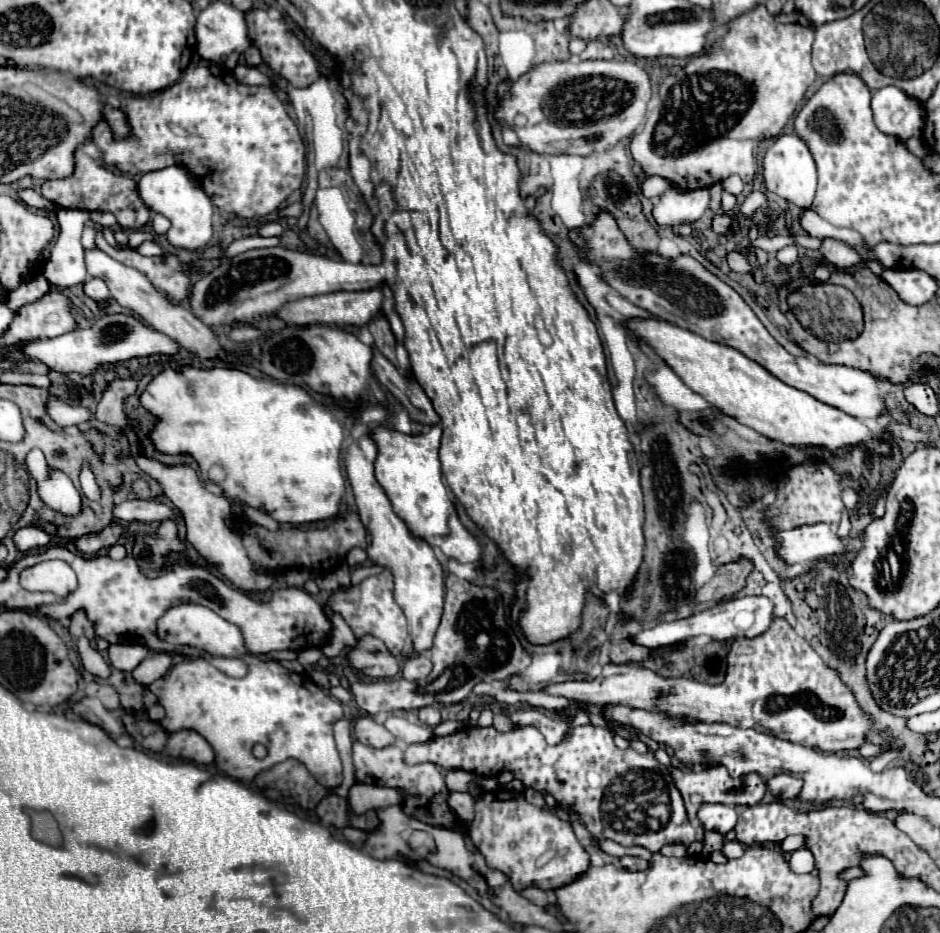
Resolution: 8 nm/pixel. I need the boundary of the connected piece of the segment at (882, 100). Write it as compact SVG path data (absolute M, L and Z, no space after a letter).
M896 87L878 89L872 95L872 111L876 127L886 135L908 141L910 137L920 137L922 133L922 105Z

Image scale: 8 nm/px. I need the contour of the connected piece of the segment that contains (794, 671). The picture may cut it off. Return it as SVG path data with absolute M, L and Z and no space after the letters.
M774 619L766 633L746 639L736 637L726 655L728 667L722 685L706 685L690 679L664 679L646 667L634 665L604 665L602 673L592 681L568 681L550 685L544 691L550 695L564 695L572 701L586 701L596 707L626 705L632 709L662 709L670 717L690 717L706 723L728 723L742 729L758 729L760 733L770 733L772 737L782 737L790 743L800 743L810 749L820 749L824 753L840 753L860 749L866 743L866 733L872 729L872 721L856 703L852 691L842 683L836 671L828 669L820 655L794 633L794 629L784 619Z

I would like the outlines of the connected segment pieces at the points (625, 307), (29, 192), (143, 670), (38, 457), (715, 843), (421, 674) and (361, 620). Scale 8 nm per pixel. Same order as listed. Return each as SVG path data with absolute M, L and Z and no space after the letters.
M614 293L606 295L606 303L608 303L608 305L612 305L612 307L616 307L616 311L618 311L618 313L622 313L624 317L650 317L650 313L642 311L640 307L632 305L630 301L626 301L626 299L622 299L622 297L614 295Z
M22 189L22 191L20 191L20 201L24 201L24 203L30 205L30 207L46 209L46 211L52 211L52 213L58 213L58 211L60 211L60 207L54 205L54 201L42 197L42 195L40 195L38 191L34 191L34 189Z
M152 653L134 669L132 677L140 685L150 685L158 677L164 677L166 671L170 669L170 665L172 665L172 659L168 653Z
M32 451L26 455L26 467L30 475L34 477L34 469L44 469L44 453L42 451Z
M704 831L703 850L705 856L709 856L713 851L720 851L724 845L722 834L714 831Z
M416 655L416 657L410 657L404 667L402 667L402 677L408 679L408 681L416 681L416 679L424 679L428 673L430 673L432 665L430 665L430 659L426 655Z
M386 569L384 573L368 577L358 585L334 591L330 595L326 607L330 607L330 611L334 611L334 613L340 613L356 637L364 637L364 635L378 637L386 643L390 653L394 653L394 657L398 657L408 639L408 623L406 623L402 609L396 605L392 591L394 591L392 573Z

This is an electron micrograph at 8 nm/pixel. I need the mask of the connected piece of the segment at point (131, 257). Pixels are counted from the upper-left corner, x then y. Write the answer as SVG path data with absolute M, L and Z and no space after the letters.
M100 229L96 237L96 247L108 253L112 259L120 261L122 265L134 267L140 273L144 273L154 283L154 287L164 291L172 301L182 301L190 295L190 275L174 255L164 255L164 259L144 257L134 249L124 249L124 253L118 253L118 249L106 243Z

